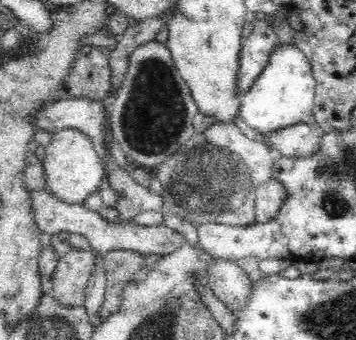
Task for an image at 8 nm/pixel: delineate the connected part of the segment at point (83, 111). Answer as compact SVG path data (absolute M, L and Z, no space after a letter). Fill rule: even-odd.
M64 99L37 108L28 113L31 128L56 135L64 130L74 129L84 133L90 140L103 137L105 123L103 102Z

